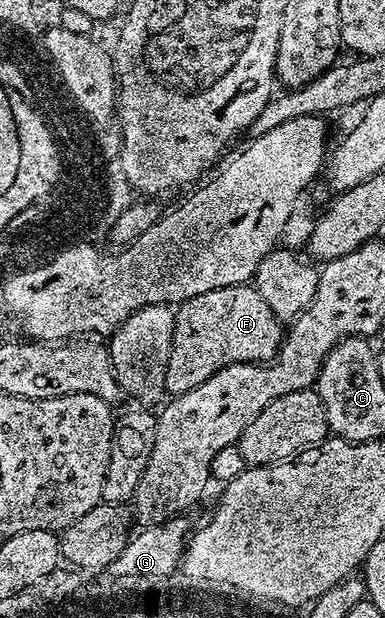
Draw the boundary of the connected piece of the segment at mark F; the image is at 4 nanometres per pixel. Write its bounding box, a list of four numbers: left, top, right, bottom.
[166,284,283,397]

